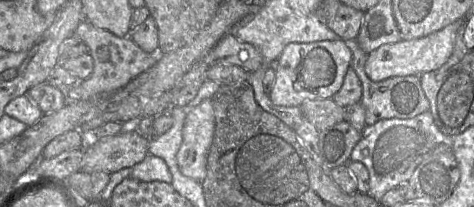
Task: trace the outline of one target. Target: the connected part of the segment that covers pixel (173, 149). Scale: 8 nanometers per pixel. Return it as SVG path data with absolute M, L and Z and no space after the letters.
M188 106L172 107L164 113L171 114L174 124L164 134L150 138L149 154L162 158L176 175L178 173L177 152L182 144L183 127L188 113Z

